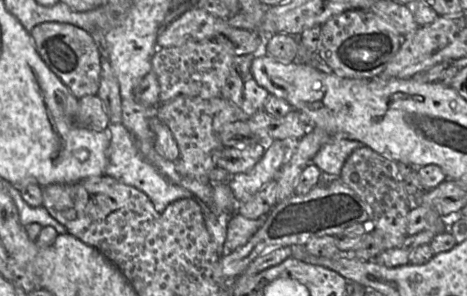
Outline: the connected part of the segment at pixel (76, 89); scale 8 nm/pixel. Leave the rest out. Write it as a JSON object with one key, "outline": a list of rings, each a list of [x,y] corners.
{"outline":[[[43,22],[36,25],[29,33],[42,60],[77,99],[98,93],[101,56],[88,32],[69,23]]]}

